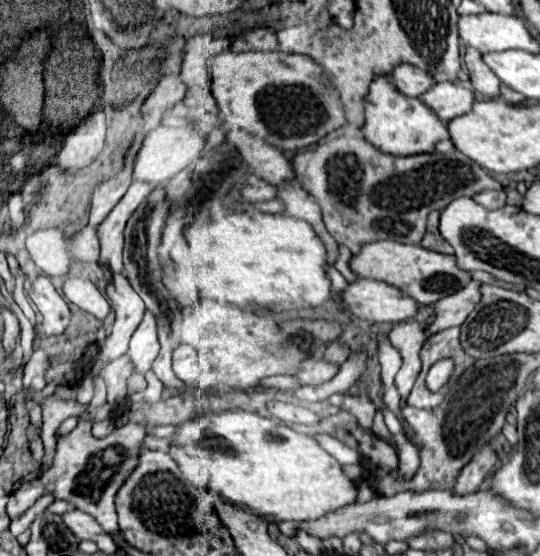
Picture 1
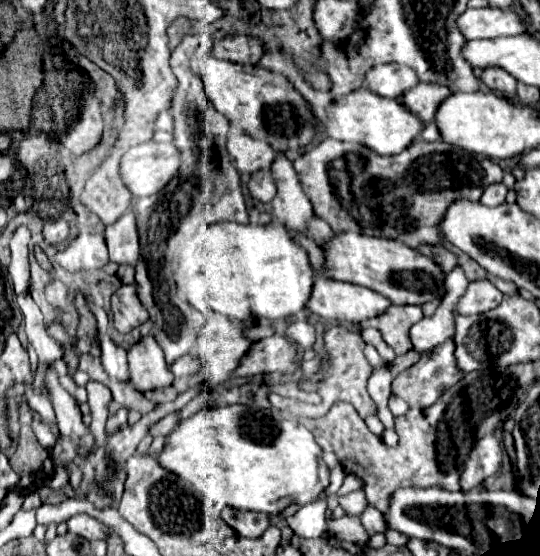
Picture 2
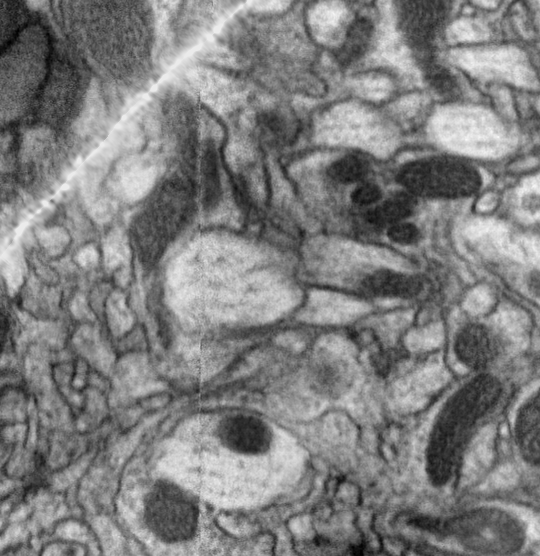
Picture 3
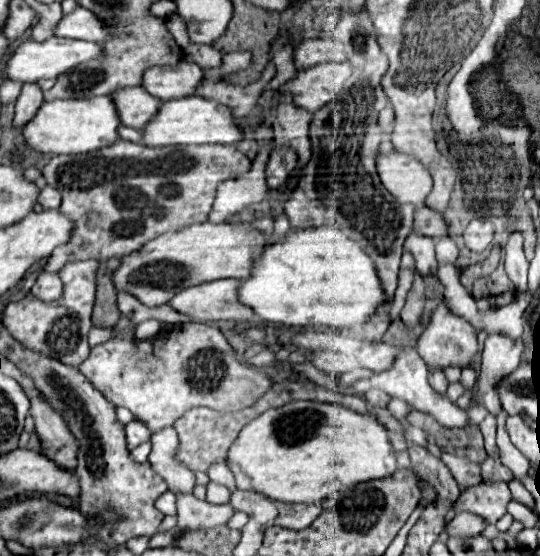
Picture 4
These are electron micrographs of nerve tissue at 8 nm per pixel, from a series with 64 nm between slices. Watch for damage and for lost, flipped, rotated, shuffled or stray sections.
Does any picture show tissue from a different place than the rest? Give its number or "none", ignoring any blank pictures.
none

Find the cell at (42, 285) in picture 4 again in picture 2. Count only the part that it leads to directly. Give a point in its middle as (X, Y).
(482, 296)

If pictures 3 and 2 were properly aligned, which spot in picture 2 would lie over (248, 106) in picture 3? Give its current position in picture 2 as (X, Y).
(254, 100)

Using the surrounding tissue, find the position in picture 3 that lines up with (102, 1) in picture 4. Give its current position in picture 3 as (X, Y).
(431, 7)

